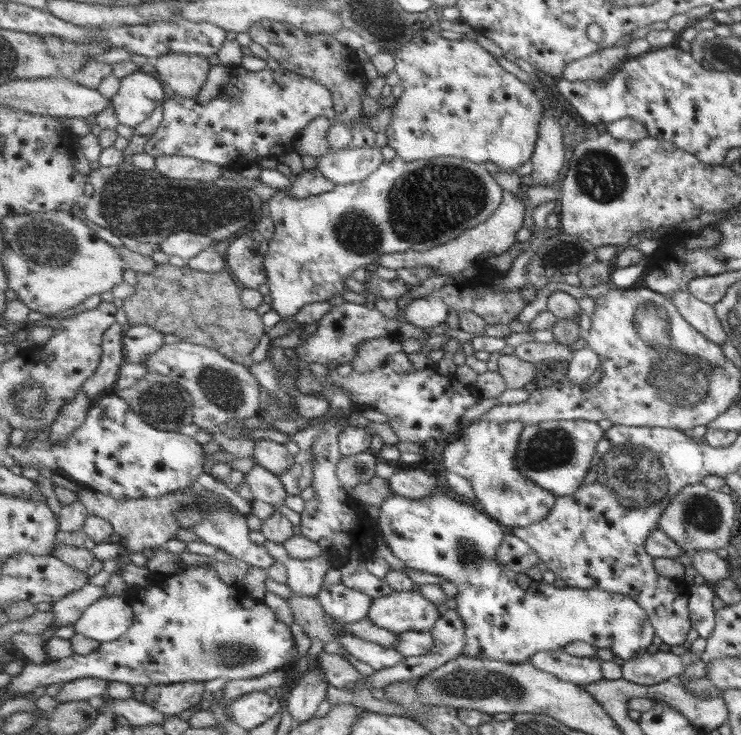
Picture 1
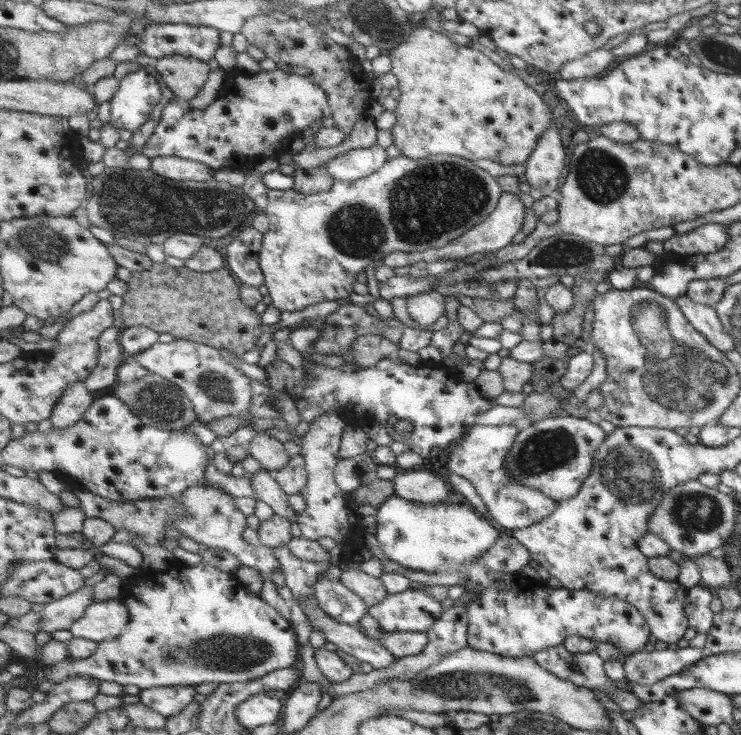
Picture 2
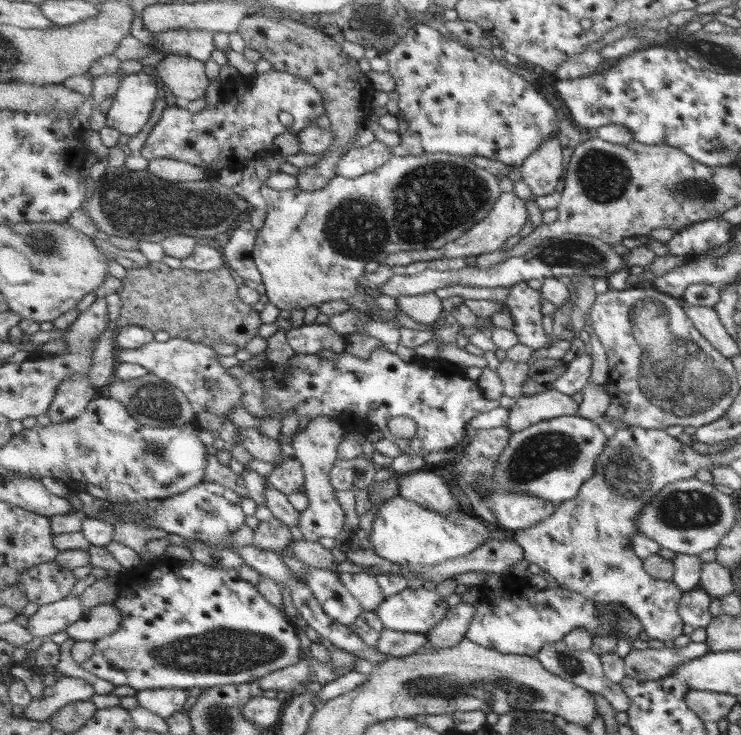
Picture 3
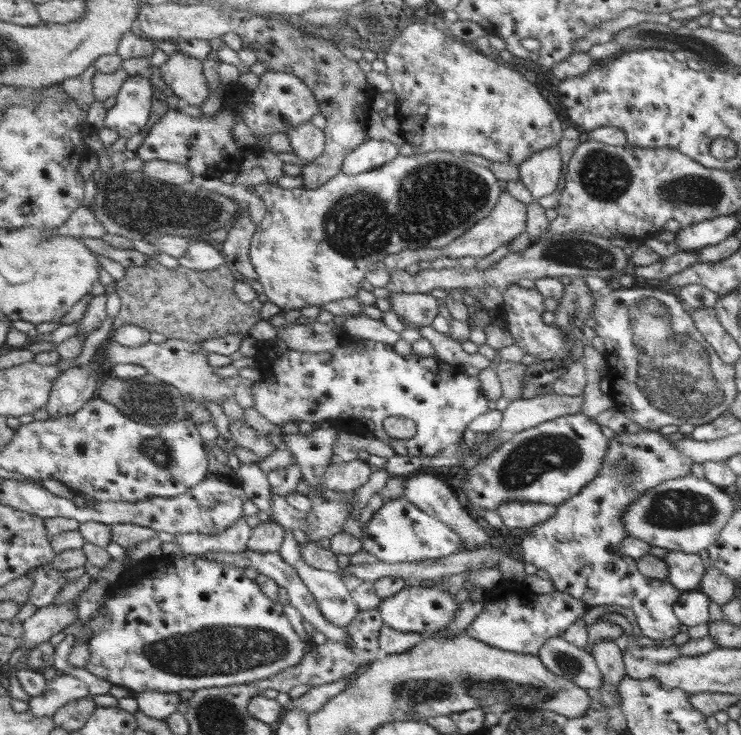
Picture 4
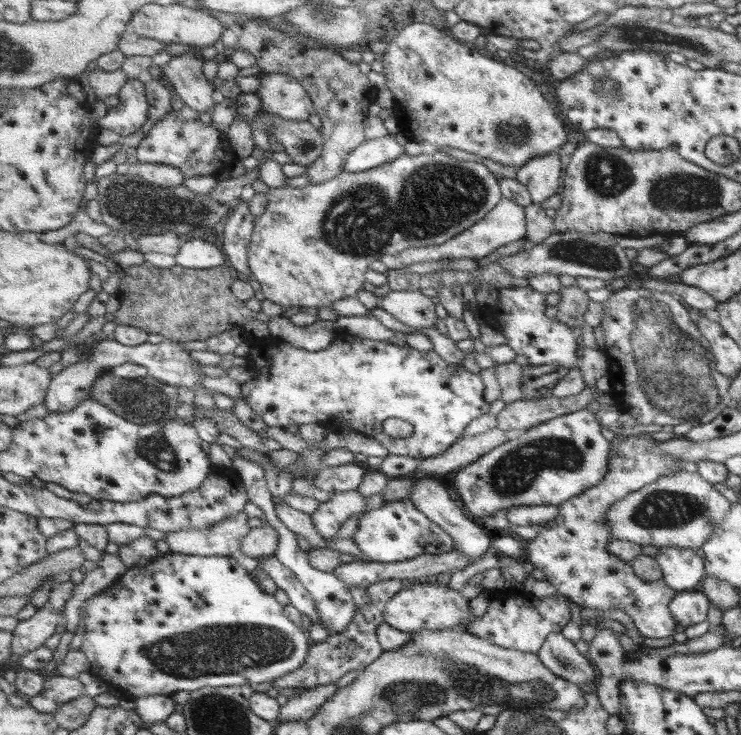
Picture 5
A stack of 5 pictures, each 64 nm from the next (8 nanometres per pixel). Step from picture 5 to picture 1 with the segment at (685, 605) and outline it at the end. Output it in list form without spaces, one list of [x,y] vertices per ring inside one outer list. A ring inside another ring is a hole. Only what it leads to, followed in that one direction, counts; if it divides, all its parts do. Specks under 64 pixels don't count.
[[[698,580],[688,586],[686,608],[690,629],[696,631],[699,638],[705,640],[714,628],[713,597],[711,586],[705,582]]]

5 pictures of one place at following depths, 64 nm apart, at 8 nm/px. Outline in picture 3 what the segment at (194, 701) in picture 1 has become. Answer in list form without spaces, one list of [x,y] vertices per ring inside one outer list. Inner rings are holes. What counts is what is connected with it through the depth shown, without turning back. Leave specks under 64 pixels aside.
[[[147,689],[135,694],[139,705],[165,719],[171,718],[175,713],[183,710],[187,696],[187,690],[181,689]]]

